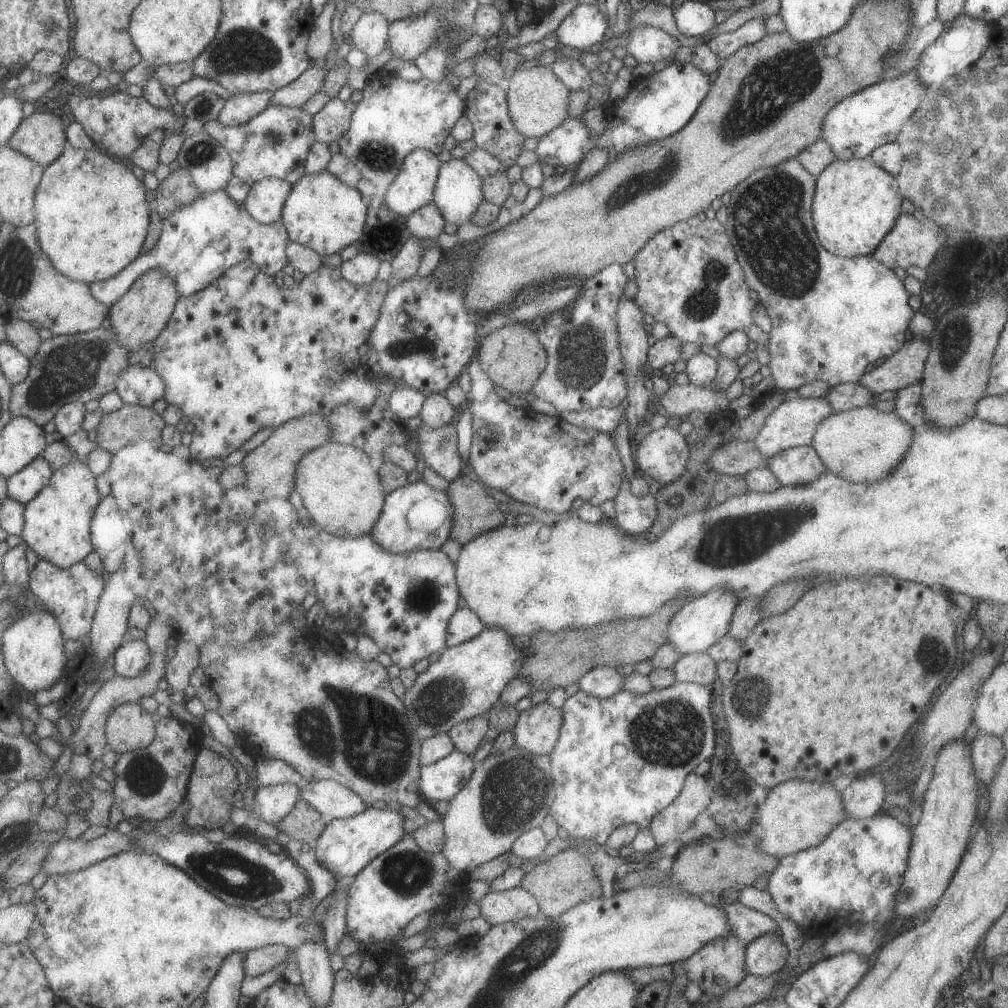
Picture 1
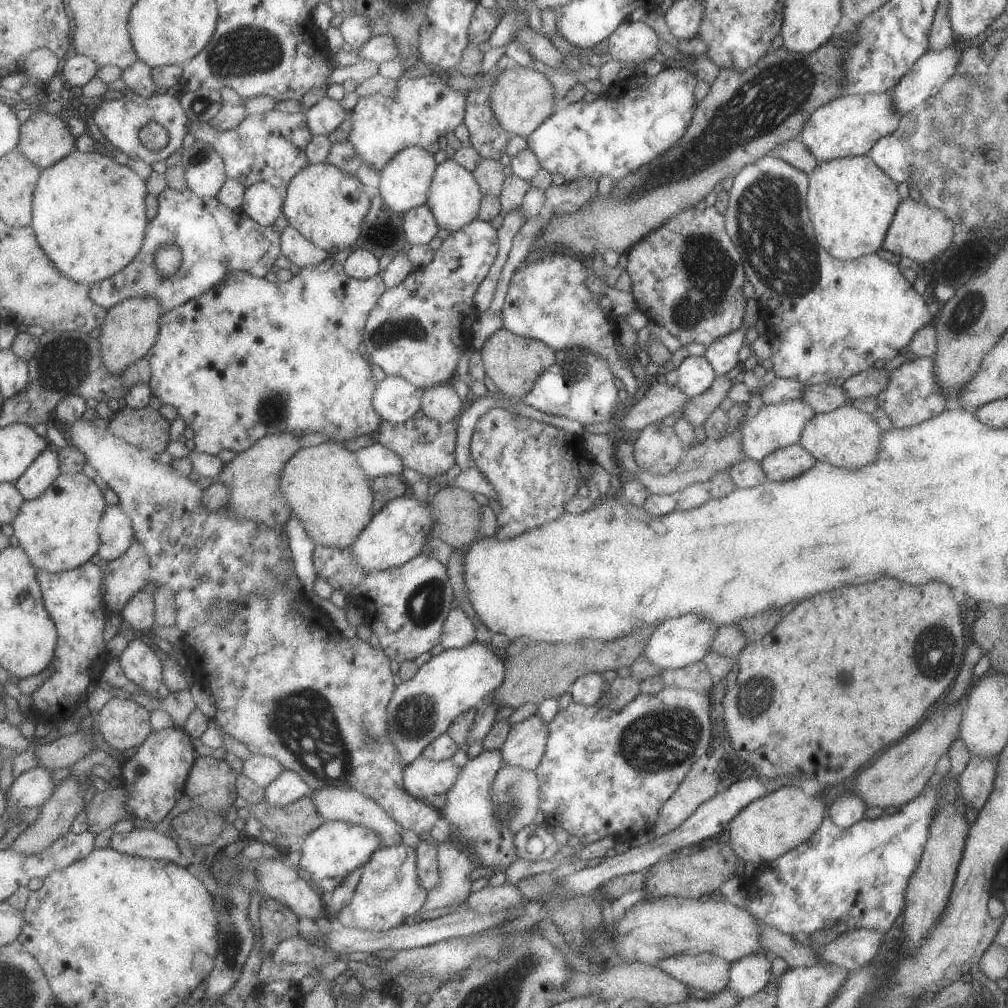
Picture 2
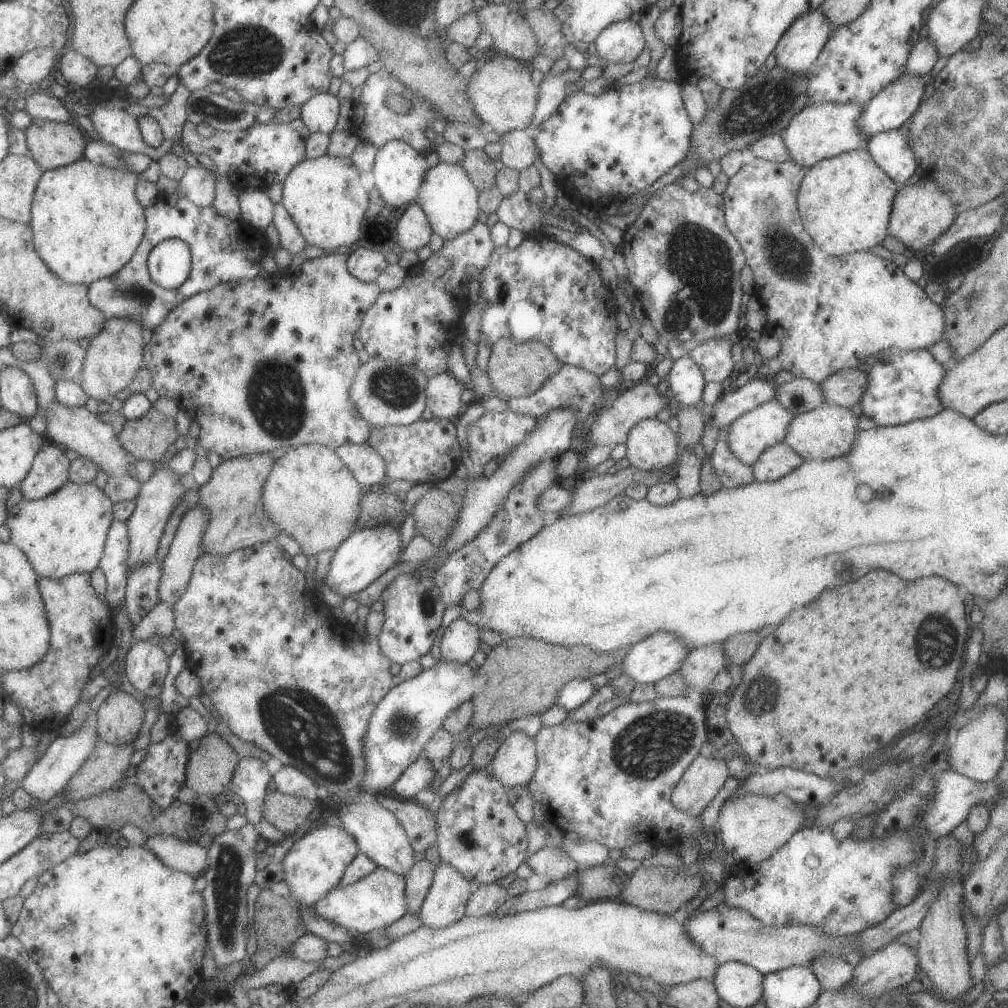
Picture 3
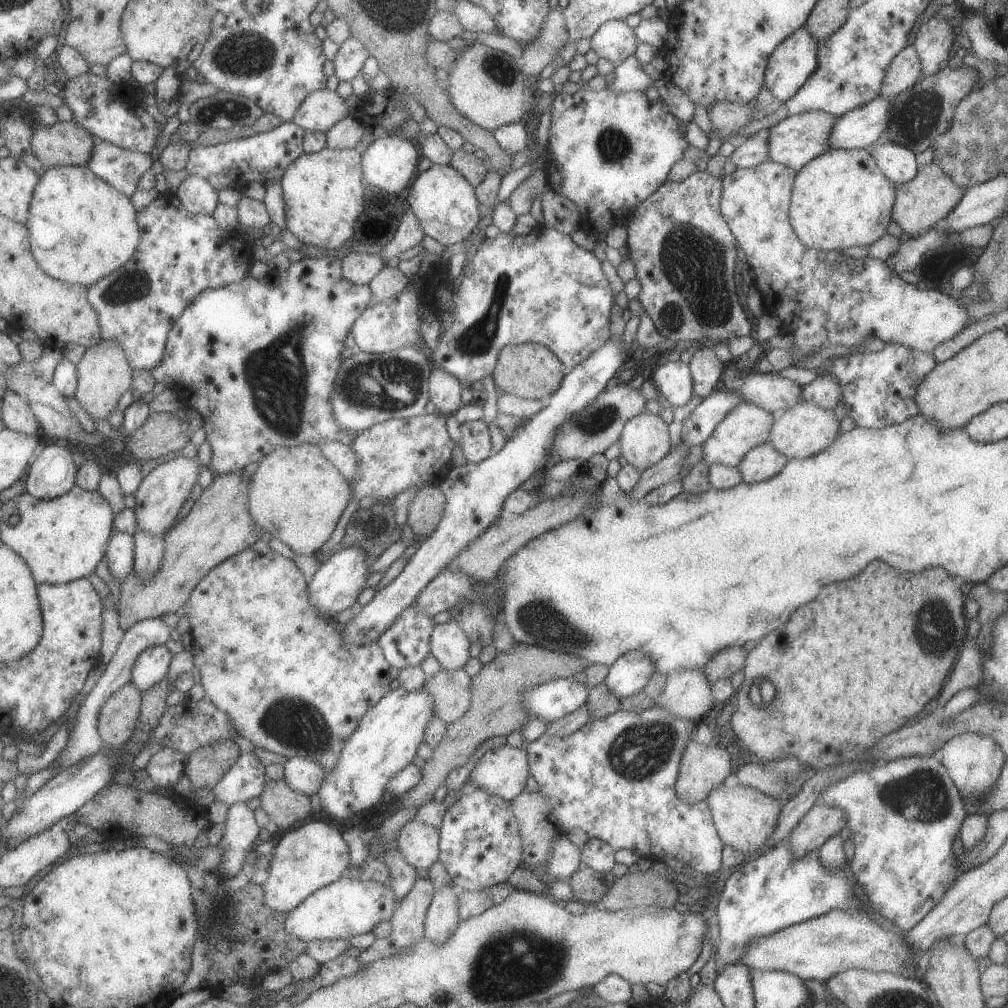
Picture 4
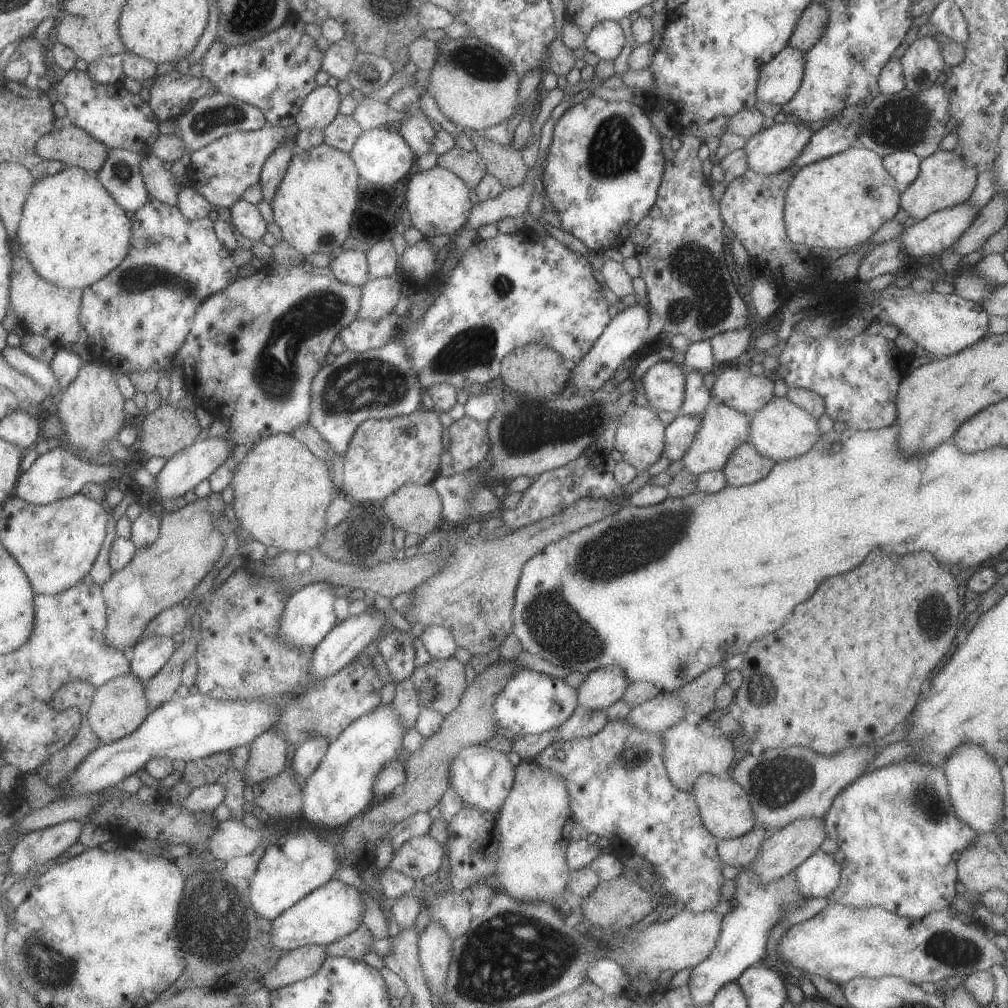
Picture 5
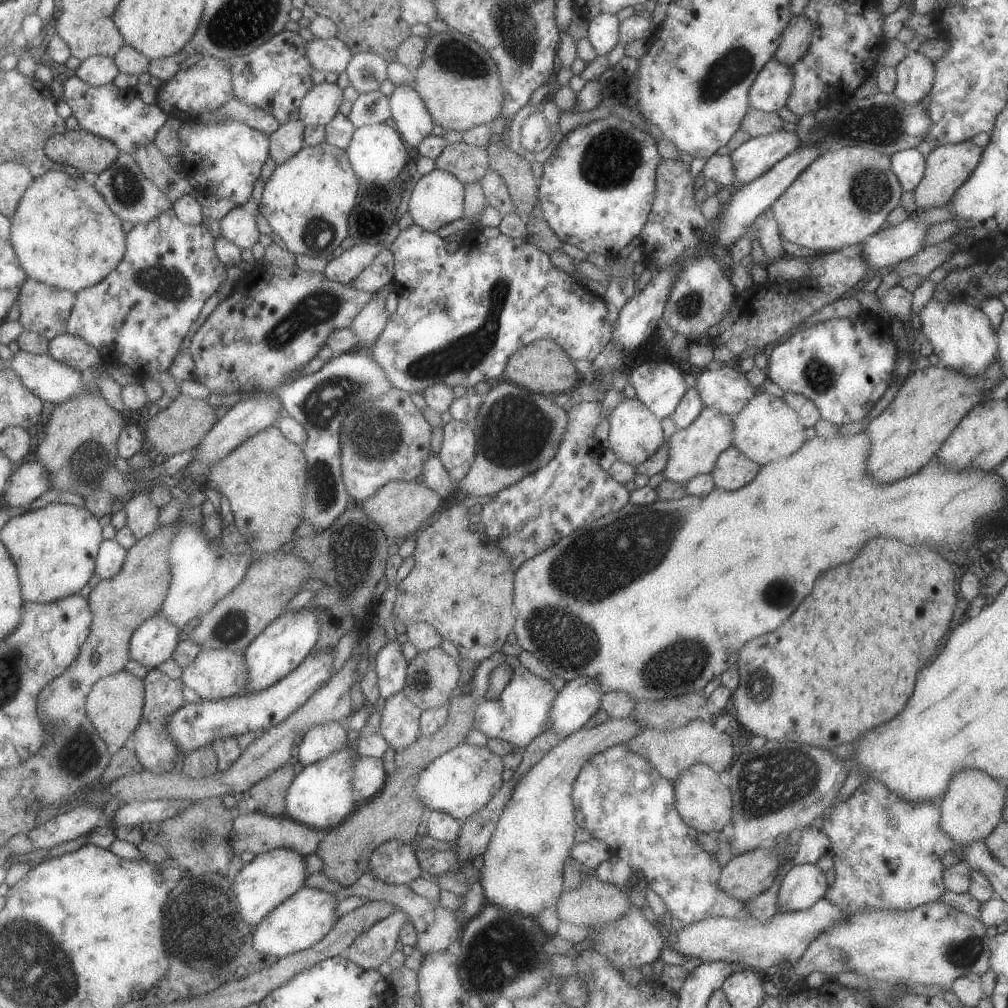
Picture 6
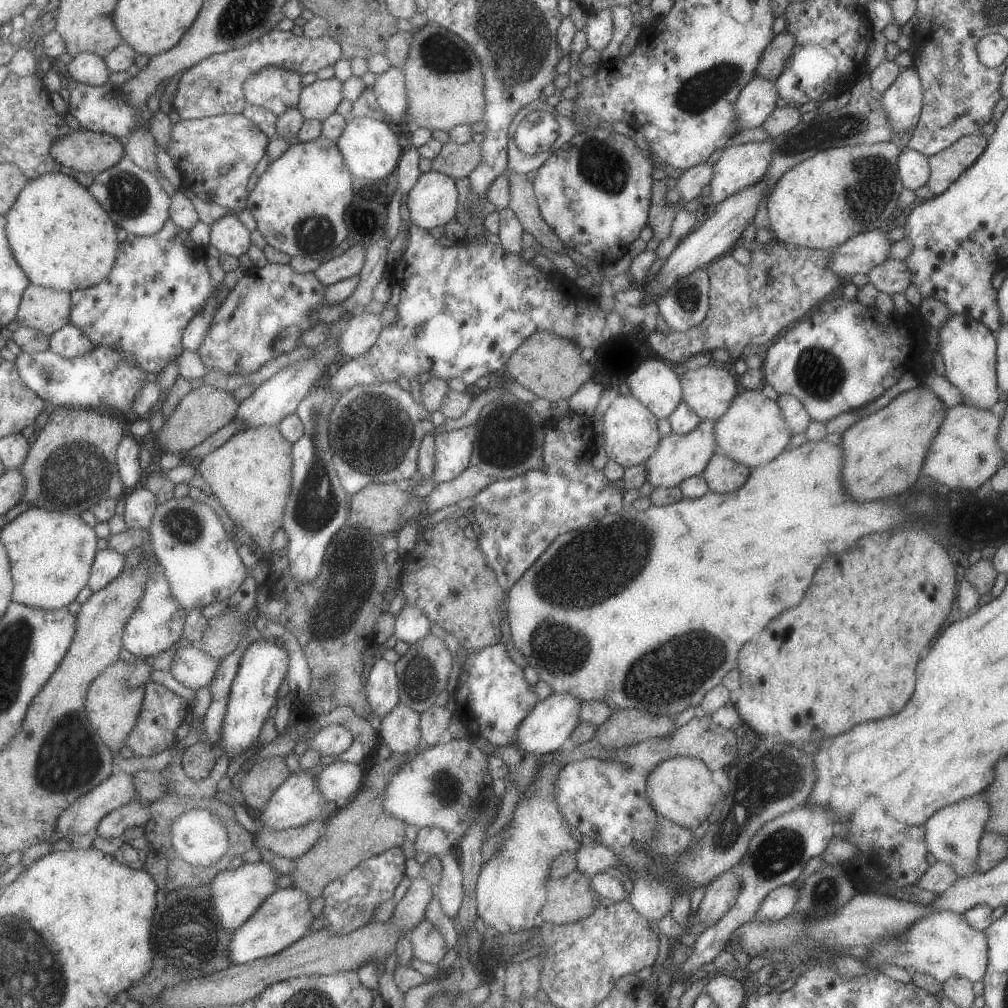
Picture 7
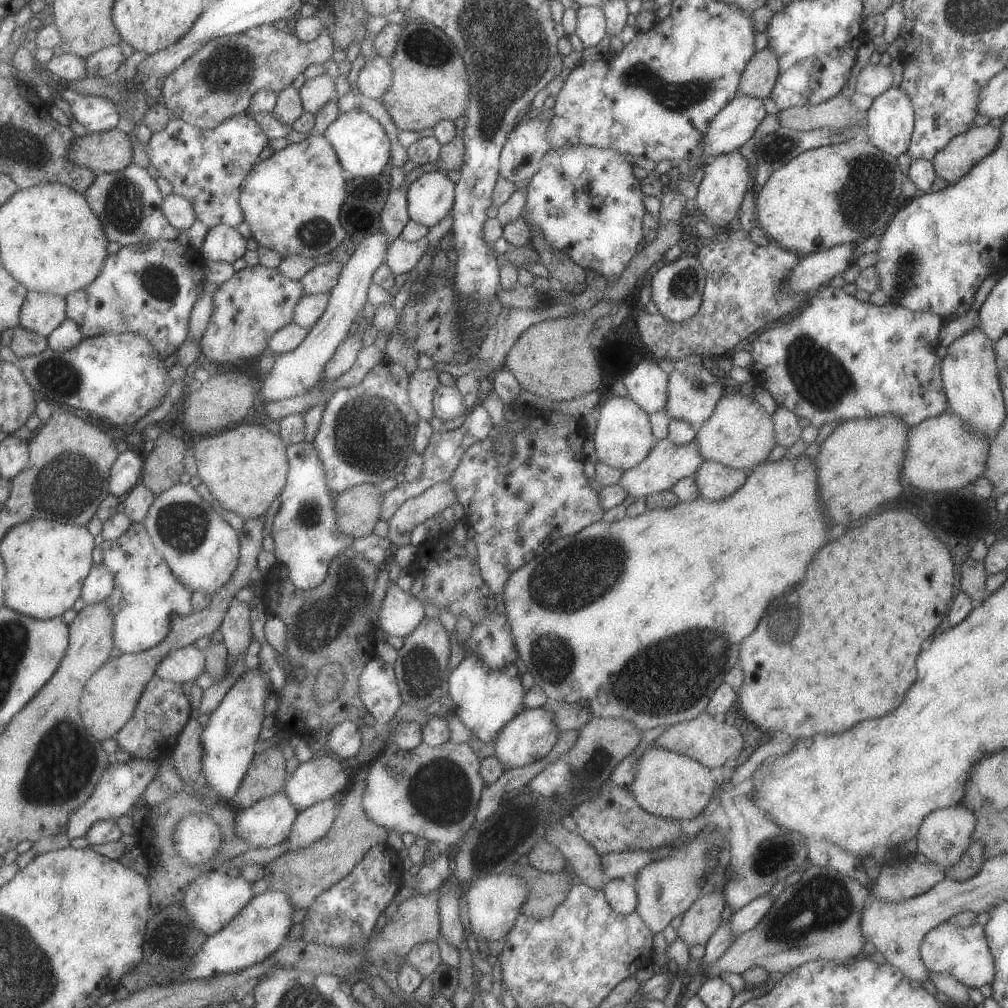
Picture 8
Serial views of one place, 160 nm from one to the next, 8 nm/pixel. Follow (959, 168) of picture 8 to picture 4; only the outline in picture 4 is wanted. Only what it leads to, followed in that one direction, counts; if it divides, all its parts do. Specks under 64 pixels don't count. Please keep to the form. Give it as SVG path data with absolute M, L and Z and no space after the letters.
M931 162L919 168L916 175L900 186L896 186L892 204L891 220L902 232L917 236L938 224L957 206L965 190L953 184L939 165Z

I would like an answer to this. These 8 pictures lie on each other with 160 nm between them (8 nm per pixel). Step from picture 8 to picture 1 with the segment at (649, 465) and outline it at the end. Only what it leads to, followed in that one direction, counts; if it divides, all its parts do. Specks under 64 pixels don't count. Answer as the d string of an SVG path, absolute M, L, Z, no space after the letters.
M823 397L787 399L777 406L773 412L770 412L754 438L753 444L767 458L788 448L809 447L818 424L833 412L831 405Z

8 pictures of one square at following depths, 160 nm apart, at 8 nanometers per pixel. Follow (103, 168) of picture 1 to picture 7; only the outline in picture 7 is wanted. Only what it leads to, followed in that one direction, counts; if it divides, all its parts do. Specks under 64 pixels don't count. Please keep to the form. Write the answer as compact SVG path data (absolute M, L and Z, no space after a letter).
M51 173L33 179L6 217L15 256L33 284L72 293L101 283L118 262L120 226L72 176Z

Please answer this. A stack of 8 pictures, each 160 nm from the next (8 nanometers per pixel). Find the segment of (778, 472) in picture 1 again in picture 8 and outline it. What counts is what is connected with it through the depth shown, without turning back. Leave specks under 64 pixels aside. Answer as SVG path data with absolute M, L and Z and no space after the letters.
M704 461L694 475L699 497L705 500L721 500L731 496L747 478L747 472L729 469L717 462Z

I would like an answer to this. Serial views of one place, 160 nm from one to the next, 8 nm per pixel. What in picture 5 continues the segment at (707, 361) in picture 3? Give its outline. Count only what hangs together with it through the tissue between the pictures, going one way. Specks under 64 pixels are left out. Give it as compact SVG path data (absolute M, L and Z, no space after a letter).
M690 370L684 373L684 399L677 413L702 414L713 403L712 392L703 384L702 376L703 374L698 370Z

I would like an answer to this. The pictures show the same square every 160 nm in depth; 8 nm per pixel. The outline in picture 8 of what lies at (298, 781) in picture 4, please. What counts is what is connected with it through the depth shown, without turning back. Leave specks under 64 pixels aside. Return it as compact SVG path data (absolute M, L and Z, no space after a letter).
M345 721L333 728L333 732L325 739L332 755L342 759L356 758L363 738L359 729L352 721Z

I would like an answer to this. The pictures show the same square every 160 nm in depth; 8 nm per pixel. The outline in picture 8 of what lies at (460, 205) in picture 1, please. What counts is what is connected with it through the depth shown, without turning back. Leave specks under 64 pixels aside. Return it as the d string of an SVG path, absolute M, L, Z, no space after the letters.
M443 171L421 175L407 189L410 218L431 228L449 212L453 203L453 182Z

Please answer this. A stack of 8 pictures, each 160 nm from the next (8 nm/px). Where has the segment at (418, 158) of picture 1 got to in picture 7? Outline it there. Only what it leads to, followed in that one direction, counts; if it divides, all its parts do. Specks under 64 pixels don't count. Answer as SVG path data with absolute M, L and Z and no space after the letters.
M357 117L348 122L344 135L337 142L351 172L357 177L373 180L396 175L404 153L399 134L386 122L371 117Z

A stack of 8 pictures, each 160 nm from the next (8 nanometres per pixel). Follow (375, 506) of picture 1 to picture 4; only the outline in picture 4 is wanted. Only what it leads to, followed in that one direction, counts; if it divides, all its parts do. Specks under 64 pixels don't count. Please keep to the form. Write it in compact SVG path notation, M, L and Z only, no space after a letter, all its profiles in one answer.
M303 443L294 447L277 447L261 460L251 478L250 511L265 530L268 537L286 542L297 554L316 555L337 530L337 524L354 498L351 481L323 452L319 445Z

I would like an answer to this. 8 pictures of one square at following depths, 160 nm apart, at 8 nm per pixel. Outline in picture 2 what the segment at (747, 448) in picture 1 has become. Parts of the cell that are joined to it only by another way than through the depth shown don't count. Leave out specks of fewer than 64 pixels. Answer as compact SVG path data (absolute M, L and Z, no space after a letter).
M743 422L736 426L730 433L723 434L719 439L706 437L702 443L697 443L692 447L686 448L679 464L668 472L667 475L654 475L647 471L631 473L630 479L638 480L643 483L650 493L658 495L677 494L682 488L691 483L706 484L709 482L713 473L717 471L727 472L734 464L746 458L740 445L740 432Z

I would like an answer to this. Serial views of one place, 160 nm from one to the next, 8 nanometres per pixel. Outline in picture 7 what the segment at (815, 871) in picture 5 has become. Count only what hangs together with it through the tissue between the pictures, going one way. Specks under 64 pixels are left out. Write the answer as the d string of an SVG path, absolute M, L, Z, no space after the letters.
M791 883L774 888L765 896L754 918L771 922L783 918L794 910L799 897L800 888Z

